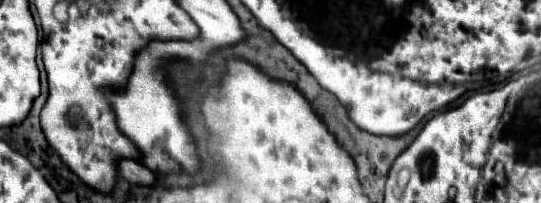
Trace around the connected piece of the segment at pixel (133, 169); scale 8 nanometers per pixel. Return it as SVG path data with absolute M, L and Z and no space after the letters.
M124 158L118 162L118 172L120 176L128 178L128 182L136 182L136 184L154 184L154 174L142 166L140 162L132 160L132 158Z

